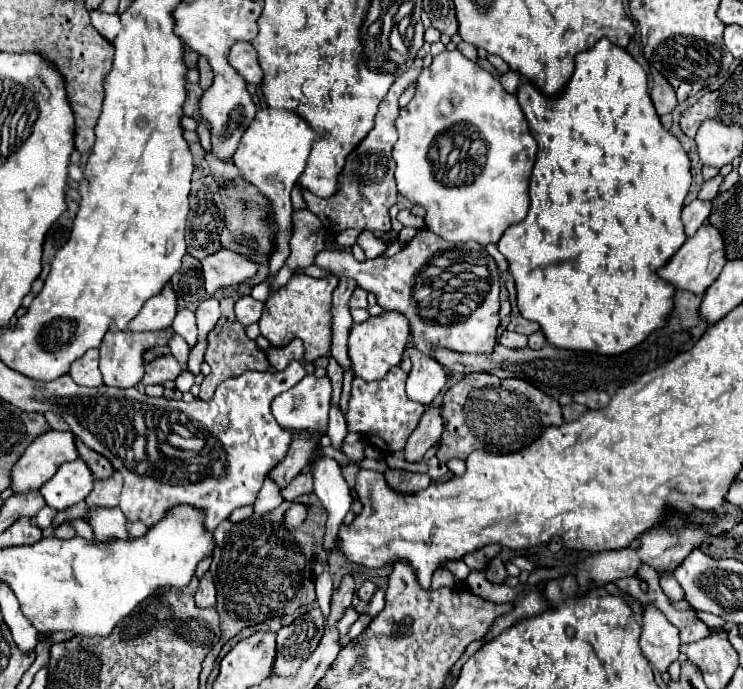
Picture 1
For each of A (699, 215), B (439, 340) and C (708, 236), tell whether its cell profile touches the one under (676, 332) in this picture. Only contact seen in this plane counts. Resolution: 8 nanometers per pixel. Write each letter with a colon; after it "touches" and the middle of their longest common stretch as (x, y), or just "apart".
A: apart
B: touches (466, 352)
C: touches (688, 291)

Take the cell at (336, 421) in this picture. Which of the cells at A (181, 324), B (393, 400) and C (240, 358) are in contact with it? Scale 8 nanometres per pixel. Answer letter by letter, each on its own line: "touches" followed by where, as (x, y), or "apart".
A: apart
B: touches (346, 423)
C: apart

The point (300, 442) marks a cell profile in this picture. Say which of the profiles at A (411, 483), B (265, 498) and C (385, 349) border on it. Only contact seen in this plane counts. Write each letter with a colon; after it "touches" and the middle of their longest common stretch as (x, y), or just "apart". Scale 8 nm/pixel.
A: apart
B: touches (275, 481)
C: apart

